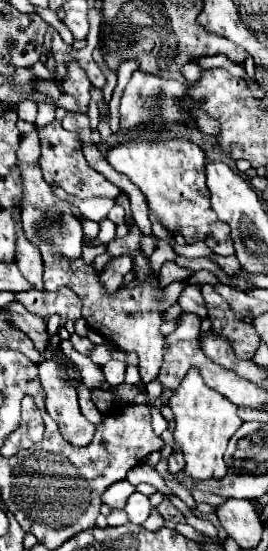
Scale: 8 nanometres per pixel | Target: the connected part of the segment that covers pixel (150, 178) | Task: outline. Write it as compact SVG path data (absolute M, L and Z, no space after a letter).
M189 140L129 142L113 148L107 154L107 162L119 174L125 174L145 194L151 212L157 216L163 228L169 232L179 232L187 244L205 242L215 254L235 254L229 236L231 228L225 222L219 222L215 210L211 208L205 184L205 154L197 144Z

